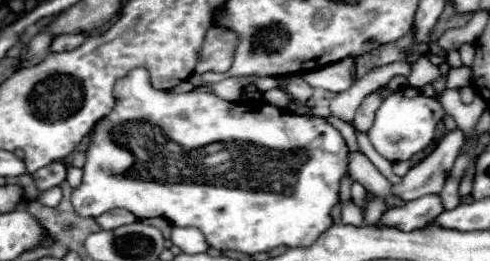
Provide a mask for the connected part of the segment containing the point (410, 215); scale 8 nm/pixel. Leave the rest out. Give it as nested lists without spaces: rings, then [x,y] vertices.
[[[425,195],[415,201],[409,201],[405,207],[393,207],[383,213],[383,221],[375,225],[393,227],[399,231],[415,231],[421,229],[427,221],[437,217],[443,211],[439,195]]]

